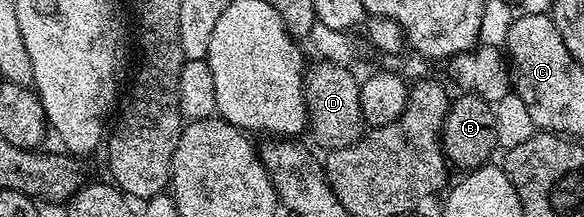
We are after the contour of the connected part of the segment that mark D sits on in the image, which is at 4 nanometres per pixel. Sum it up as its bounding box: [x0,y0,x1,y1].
[304,60,366,151]

